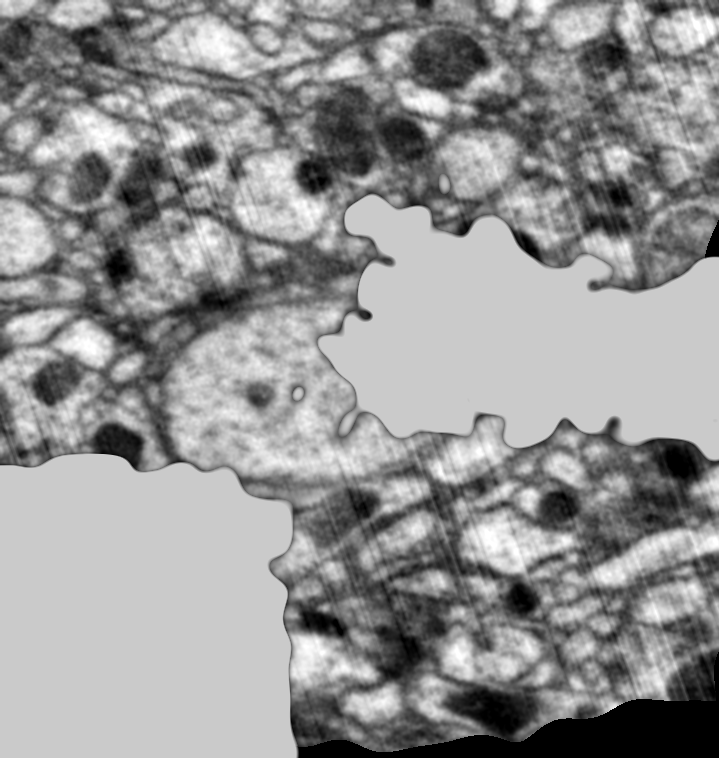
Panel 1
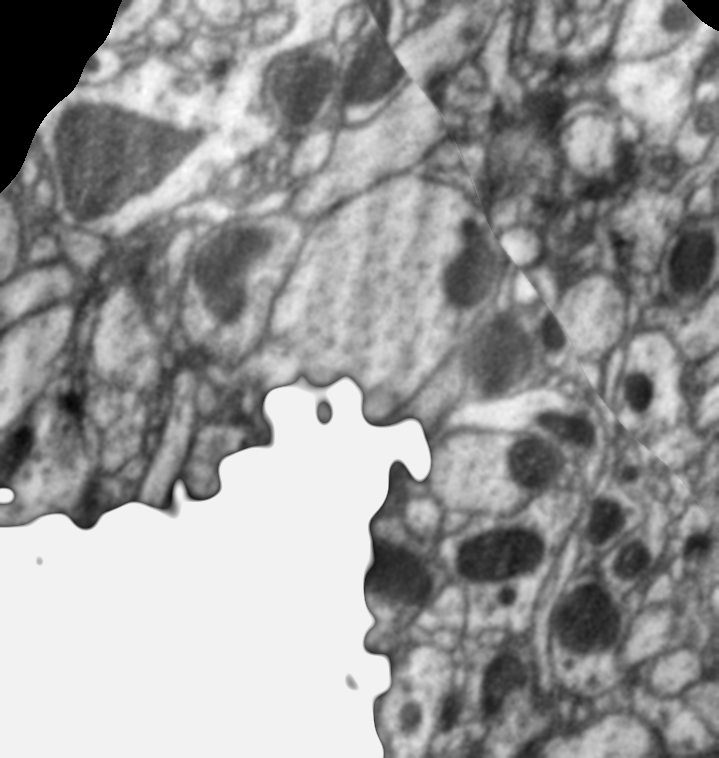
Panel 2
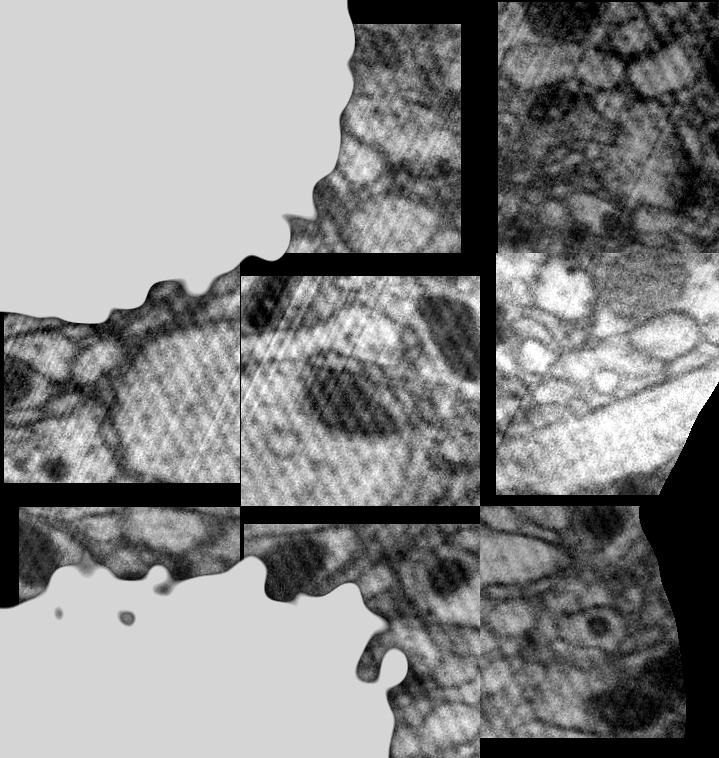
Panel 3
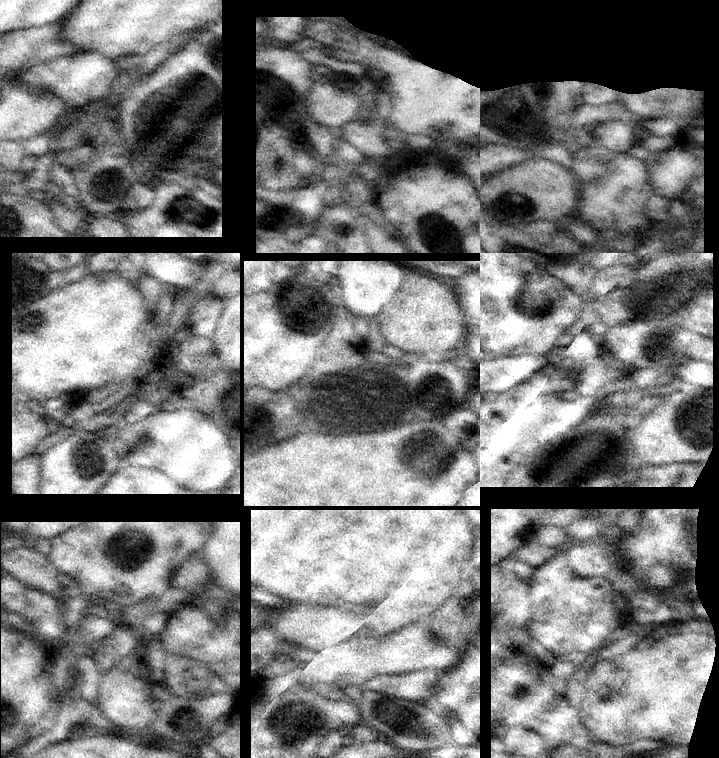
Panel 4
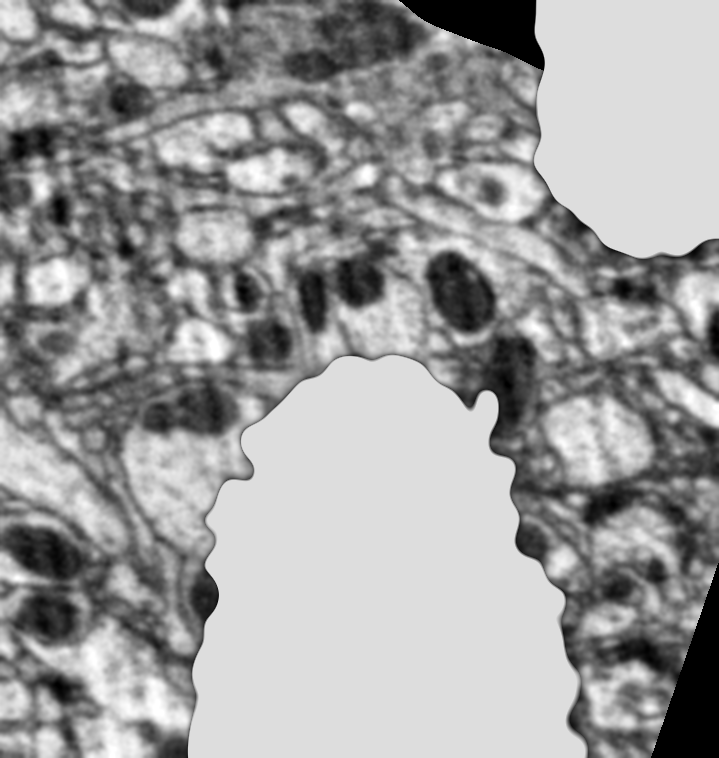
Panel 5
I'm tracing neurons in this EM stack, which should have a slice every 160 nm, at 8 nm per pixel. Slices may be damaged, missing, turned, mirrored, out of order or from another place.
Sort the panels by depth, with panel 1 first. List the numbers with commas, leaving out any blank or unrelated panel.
1, 3, 5, 2, 4

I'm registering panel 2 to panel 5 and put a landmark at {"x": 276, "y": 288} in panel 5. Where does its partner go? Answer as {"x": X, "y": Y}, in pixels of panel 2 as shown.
{"x": 552, "y": 382}

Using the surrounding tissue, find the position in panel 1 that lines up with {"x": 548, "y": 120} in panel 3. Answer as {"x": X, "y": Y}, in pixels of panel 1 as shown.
{"x": 586, "y": 77}

